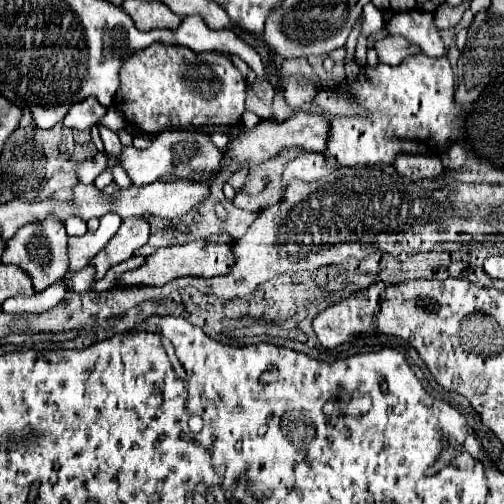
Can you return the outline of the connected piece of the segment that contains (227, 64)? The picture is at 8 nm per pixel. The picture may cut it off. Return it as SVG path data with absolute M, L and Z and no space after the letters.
M156 42L134 52L122 64L114 106L124 114L128 126L138 126L146 134L158 134L168 128L236 124L246 110L244 92L246 80L228 56L218 52L192 52L186 46Z

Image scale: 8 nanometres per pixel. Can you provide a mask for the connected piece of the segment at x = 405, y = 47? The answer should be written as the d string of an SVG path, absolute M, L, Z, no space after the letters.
M386 36L382 40L376 40L374 50L378 54L378 60L382 64L390 64L390 66L400 64L406 56L412 56L412 54L420 52L418 46L412 46L402 36Z

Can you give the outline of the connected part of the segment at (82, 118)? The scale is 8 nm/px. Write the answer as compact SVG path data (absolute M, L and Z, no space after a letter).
M90 96L90 98L74 104L68 110L66 118L62 120L62 126L64 128L72 128L72 130L88 130L88 128L92 128L92 126L98 124L98 120L106 114L106 110L108 108L104 108L96 100L96 96Z

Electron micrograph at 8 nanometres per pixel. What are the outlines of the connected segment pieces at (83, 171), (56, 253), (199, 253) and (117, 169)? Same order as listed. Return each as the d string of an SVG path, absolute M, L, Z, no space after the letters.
M98 152L92 160L86 160L78 166L78 178L80 182L94 182L94 178L104 170L108 170L108 156L106 152Z
M46 218L40 224L28 224L24 228L20 228L20 232L16 232L14 238L8 240L8 248L2 256L4 264L16 264L20 270L28 272L34 290L40 292L44 288L48 288L50 284L56 284L64 278L64 274L68 272L68 254L66 254L66 228L62 222L54 220L54 218Z
M196 240L196 242L188 242L188 244L176 244L176 246L166 246L156 250L152 256L146 258L146 264L138 270L126 272L120 278L122 286L164 286L176 278L184 278L184 276L200 276L200 278L212 278L212 276L220 276L220 274L228 274L232 264L234 264L232 256L232 244L212 244L206 240Z
M115 163L111 168L111 171L114 178L114 182L120 188L128 188L132 185L132 182L127 176L127 173L119 163Z

